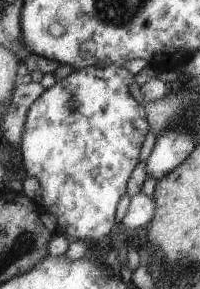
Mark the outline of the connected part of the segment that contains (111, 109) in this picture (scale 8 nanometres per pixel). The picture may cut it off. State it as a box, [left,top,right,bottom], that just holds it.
[22,64,150,246]

